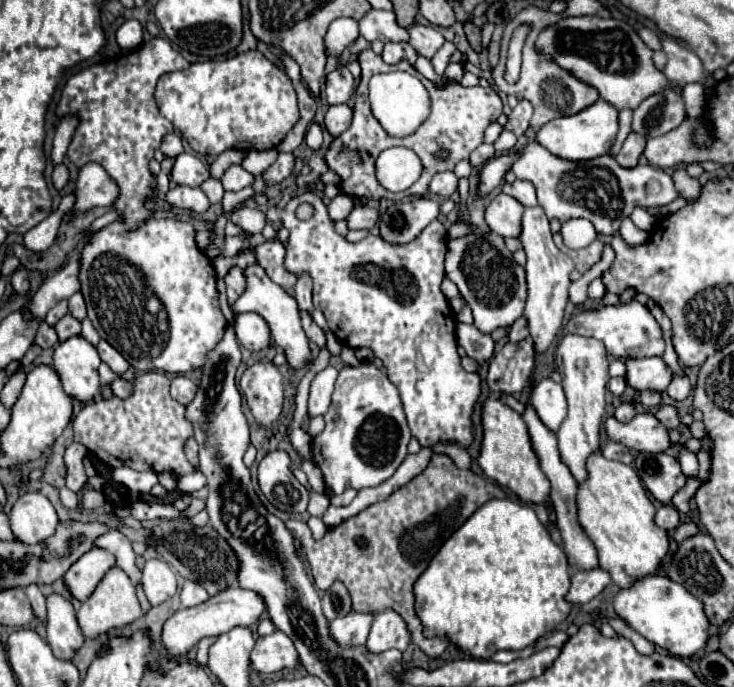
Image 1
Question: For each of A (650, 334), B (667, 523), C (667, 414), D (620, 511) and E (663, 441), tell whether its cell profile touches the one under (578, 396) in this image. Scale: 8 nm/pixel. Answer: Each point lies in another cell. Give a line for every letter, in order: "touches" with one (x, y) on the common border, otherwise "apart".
A: touches (590, 336)
B: apart
C: apart
D: touches (587, 469)
E: touches (602, 423)

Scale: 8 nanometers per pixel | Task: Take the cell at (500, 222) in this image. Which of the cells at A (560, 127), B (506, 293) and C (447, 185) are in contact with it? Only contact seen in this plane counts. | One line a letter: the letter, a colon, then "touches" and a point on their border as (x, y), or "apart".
A: apart
B: touches (497, 234)
C: apart

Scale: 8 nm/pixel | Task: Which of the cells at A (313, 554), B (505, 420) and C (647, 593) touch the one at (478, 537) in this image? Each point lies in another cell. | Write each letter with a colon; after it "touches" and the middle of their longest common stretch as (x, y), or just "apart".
A: touches (427, 567)
B: touches (520, 500)
C: apart

